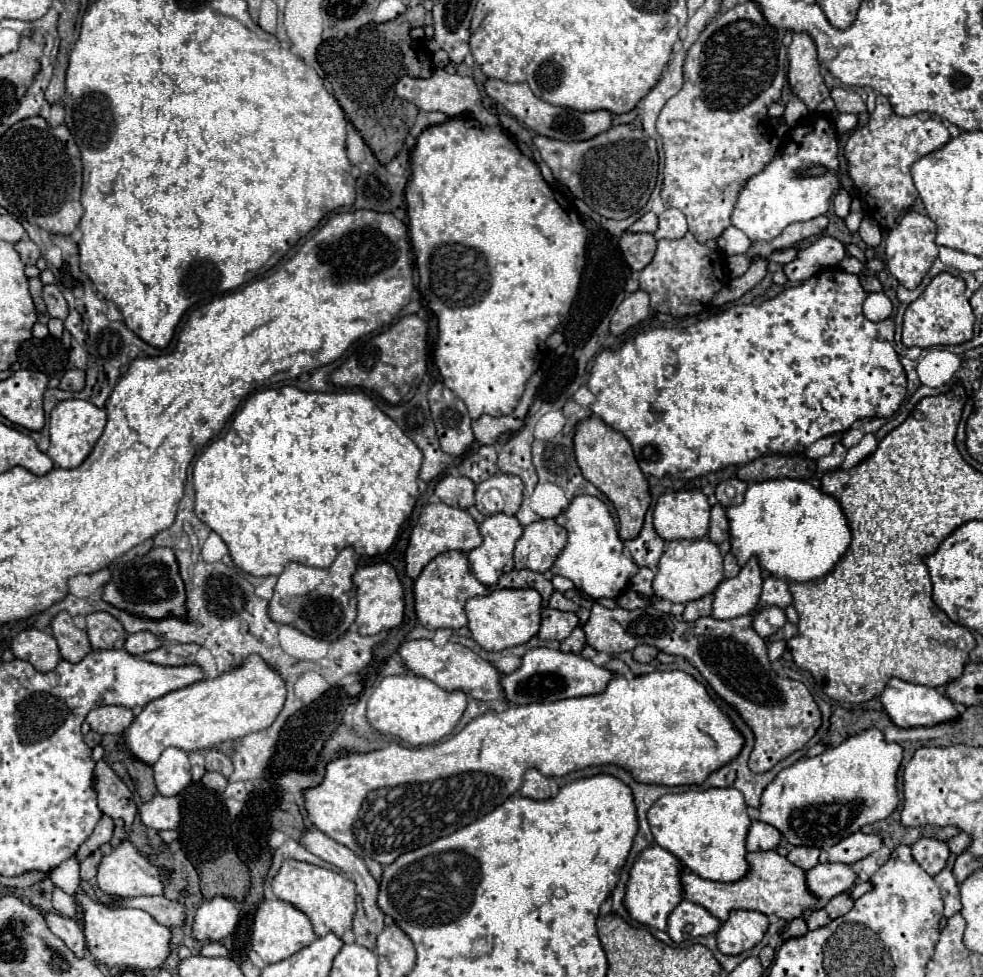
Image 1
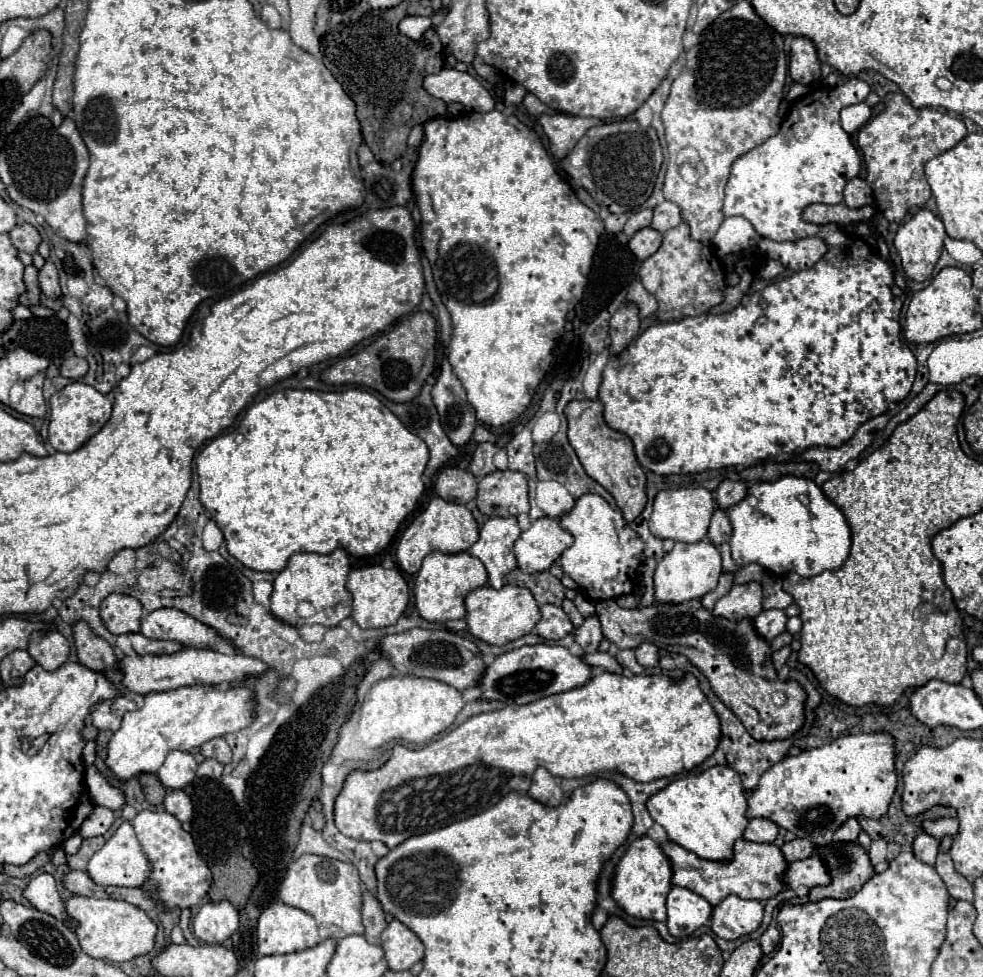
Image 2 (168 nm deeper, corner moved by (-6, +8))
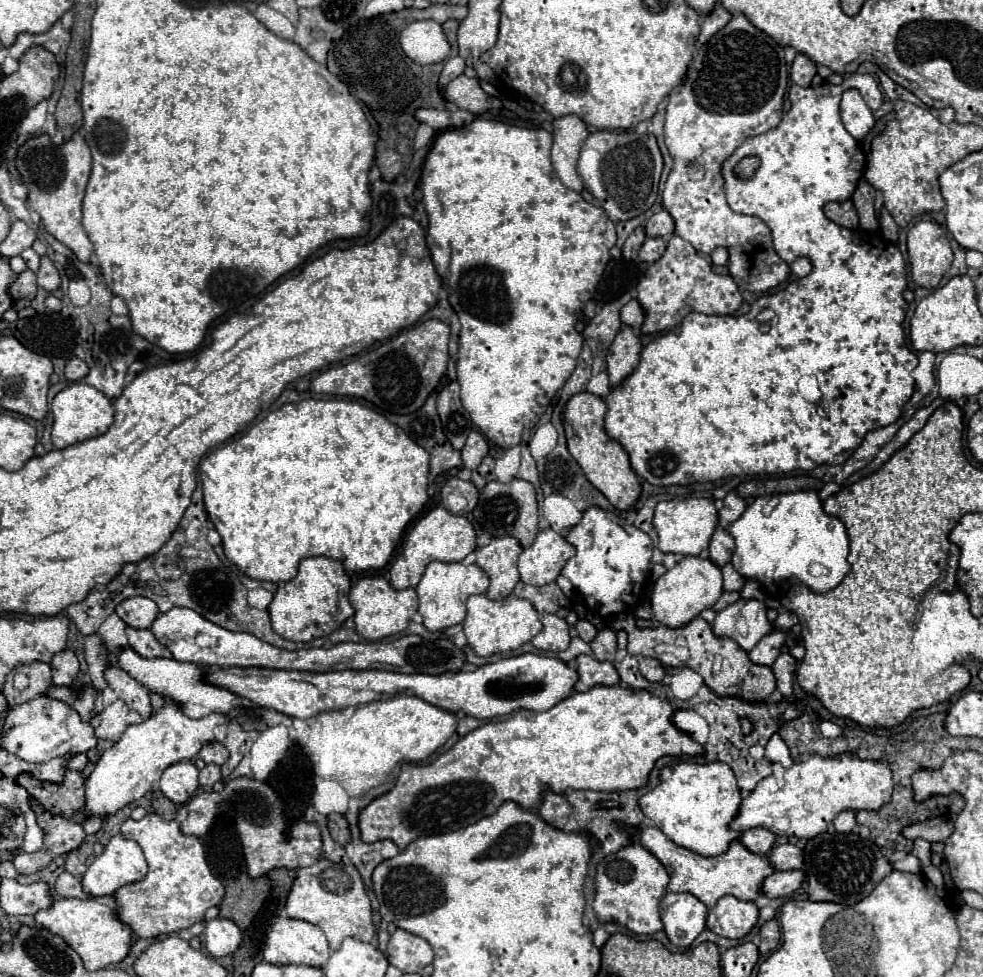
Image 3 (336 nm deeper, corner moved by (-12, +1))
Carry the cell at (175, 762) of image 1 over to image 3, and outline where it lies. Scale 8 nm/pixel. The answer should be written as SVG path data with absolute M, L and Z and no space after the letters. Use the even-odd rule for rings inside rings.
M177 762L173 766L169 766L163 776L161 776L161 792L173 800L175 804L183 804L187 802L199 788L199 780L197 780L197 766L193 762Z

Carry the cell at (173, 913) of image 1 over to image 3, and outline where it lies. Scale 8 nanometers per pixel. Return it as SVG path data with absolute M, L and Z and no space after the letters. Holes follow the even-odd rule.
M61 872L57 882L55 882L55 890L59 896L63 898L93 898L89 896L83 886L81 886L81 878L69 874L69 872Z

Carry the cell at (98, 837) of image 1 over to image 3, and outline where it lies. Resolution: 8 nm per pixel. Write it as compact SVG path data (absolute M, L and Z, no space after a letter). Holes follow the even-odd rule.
M89 816L85 822L83 822L83 830L85 834L97 834L101 828L103 828L103 818L101 816Z

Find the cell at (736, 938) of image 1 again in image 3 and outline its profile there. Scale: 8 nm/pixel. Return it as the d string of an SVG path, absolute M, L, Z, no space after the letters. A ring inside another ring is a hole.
M723 896L707 914L707 928L723 938L741 940L747 936L759 918L755 902L745 902L735 896Z

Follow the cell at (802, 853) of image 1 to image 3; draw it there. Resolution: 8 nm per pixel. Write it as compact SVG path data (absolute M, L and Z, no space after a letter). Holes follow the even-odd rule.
M793 844L775 846L769 854L769 860L775 870L797 870L803 868L803 850Z

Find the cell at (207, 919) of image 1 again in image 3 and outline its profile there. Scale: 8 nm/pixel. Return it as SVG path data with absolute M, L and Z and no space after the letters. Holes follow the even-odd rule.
M215 918L205 924L205 948L213 958L233 954L243 938L243 932L233 920Z

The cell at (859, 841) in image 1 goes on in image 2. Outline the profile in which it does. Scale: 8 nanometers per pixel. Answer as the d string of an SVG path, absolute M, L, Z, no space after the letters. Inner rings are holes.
M849 817L849 819L833 833L833 839L835 839L835 841L855 841L855 839L859 837L859 831L861 831L861 827L859 827L857 819L855 819L855 817Z

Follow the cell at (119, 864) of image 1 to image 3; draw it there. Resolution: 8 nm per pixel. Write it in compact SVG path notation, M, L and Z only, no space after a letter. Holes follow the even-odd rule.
M115 836L83 874L83 890L95 898L111 896L117 888L145 878L147 870L149 866L141 846L123 836Z

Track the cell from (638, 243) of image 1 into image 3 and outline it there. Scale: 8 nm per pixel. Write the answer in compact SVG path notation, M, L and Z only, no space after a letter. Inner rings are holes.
M647 238L639 250L639 260L653 264L655 260L659 260L663 256L665 248L667 248L667 242L663 238Z

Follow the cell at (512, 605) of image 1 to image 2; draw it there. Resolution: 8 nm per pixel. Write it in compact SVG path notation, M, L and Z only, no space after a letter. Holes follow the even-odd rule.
M487 585L479 587L465 597L465 609L467 609L465 619L467 619L469 633L491 645L505 645L513 639L523 637L541 619L539 605L531 597L531 591L523 589L523 587L515 587L515 585L503 585L499 591L491 589Z

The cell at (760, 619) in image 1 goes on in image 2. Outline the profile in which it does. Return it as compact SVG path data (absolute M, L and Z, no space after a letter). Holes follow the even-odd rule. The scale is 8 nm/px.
M765 609L753 619L755 631L765 641L773 641L779 633L783 633L785 631L785 623L787 623L787 615L781 609Z

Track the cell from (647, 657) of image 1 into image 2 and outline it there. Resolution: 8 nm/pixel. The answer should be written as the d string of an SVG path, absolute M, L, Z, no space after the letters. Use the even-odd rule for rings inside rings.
M643 643L635 649L635 655L637 655L637 663L643 665L643 667L655 667L657 661L659 661L659 651L653 643Z

